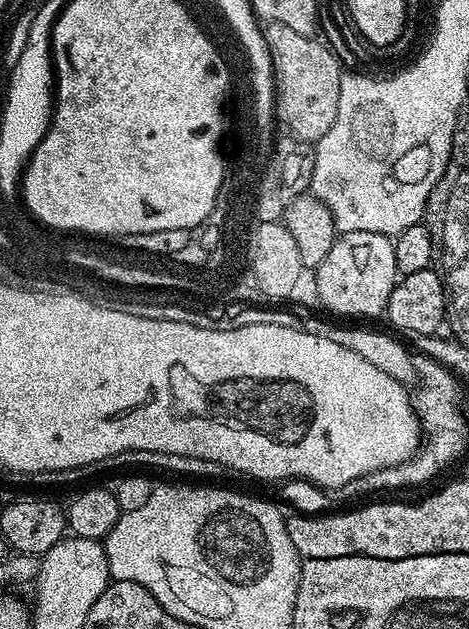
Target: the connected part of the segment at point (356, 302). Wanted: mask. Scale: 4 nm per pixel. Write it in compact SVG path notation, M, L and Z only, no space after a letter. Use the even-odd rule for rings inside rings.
M368 230L343 232L335 239L332 250L328 250L328 258L318 264L313 276L319 302L328 311L335 312L338 315L335 317L381 317L386 311L394 285L400 279L394 240L384 234L372 234Z

